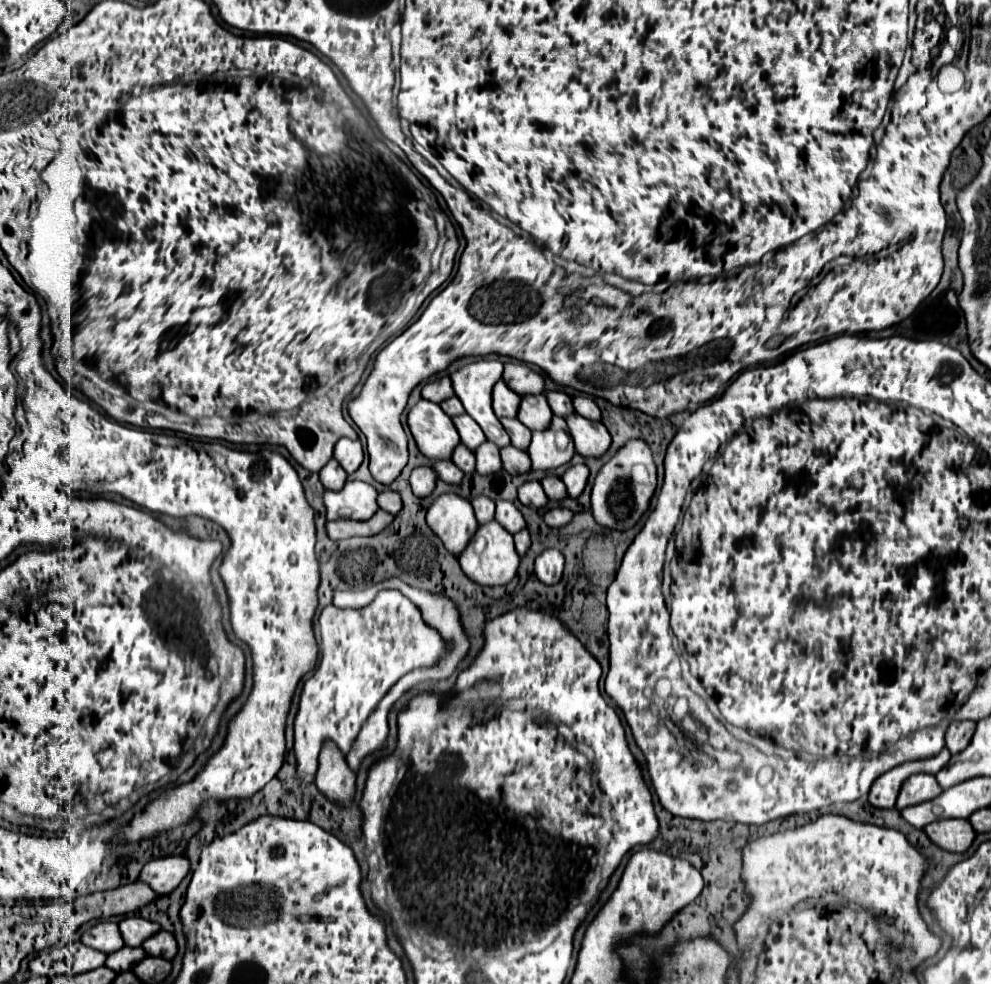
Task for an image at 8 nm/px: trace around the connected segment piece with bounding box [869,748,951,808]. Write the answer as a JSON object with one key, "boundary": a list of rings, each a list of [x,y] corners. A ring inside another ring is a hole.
{"boundary":[[[943,748],[937,756],[929,758],[929,760],[911,760],[905,764],[899,764],[897,768],[887,770],[885,774],[881,774],[871,790],[869,790],[869,804],[875,808],[895,808],[895,800],[901,788],[901,782],[911,776],[911,774],[919,774],[919,772],[927,772],[927,774],[935,774],[939,772],[943,766],[947,766],[951,754],[947,748]]]}

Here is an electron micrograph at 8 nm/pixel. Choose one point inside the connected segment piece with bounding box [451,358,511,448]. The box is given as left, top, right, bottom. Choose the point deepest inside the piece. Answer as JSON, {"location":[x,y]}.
{"location":[472,383]}

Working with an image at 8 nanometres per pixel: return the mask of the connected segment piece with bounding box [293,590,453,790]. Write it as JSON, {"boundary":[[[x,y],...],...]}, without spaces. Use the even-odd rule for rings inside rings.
{"boundary":[[[381,590],[377,598],[363,608],[337,608],[329,604],[319,616],[319,626],[321,660],[313,676],[303,684],[299,712],[295,716],[293,752],[297,760],[297,780],[293,790],[315,778],[325,740],[335,742],[343,754],[349,754],[361,726],[391,686],[415,668],[437,666],[453,648],[451,640],[431,628],[423,620],[421,610],[399,590]]]}

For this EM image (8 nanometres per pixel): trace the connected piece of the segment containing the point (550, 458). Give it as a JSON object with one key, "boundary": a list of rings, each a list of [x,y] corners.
{"boundary":[[[553,416],[549,428],[533,430],[533,438],[531,438],[527,454],[531,456],[531,462],[533,462],[535,470],[557,468],[557,466],[561,466],[561,464],[565,464],[565,462],[569,462],[573,458],[575,448],[573,448],[571,440],[569,440],[565,450],[557,448],[557,442],[555,442],[555,432],[557,430],[565,430],[567,432],[565,420],[561,416]]]}

